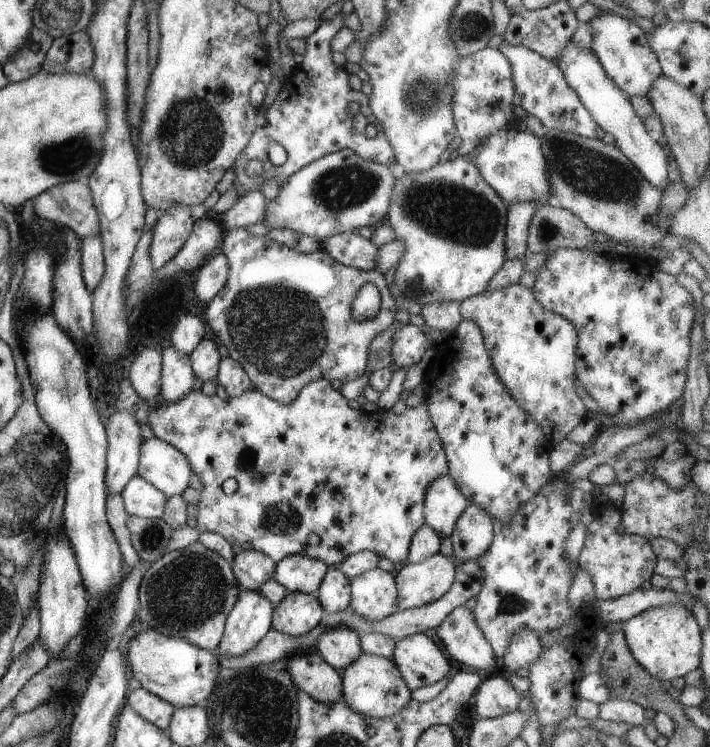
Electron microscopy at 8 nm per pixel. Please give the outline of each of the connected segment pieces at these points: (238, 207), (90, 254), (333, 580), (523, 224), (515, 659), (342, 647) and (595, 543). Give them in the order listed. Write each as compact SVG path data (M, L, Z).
M260 189L245 192L226 212L217 216L224 231L236 227L259 227L263 222L265 197Z
M100 234L82 240L81 269L87 289L93 294L105 274L103 238Z
M328 567L316 595L327 613L344 611L351 601L351 580L336 567Z
M530 201L509 204L504 253L506 259L524 257L528 252L527 236L536 209L536 203Z
M519 627L503 656L506 668L512 672L516 672L519 668L529 669L543 651L538 639L539 635L536 632Z
M346 625L324 631L314 644L314 651L337 671L342 672L361 655L361 636Z
M603 504L594 508L594 516L593 522L587 526L587 535L577 561L580 568L586 569L592 575L595 598L617 599L640 589L644 582L651 580L658 561L649 539L619 532L620 509Z

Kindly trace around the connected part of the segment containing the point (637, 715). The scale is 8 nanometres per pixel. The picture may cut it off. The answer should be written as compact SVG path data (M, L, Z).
M610 698L599 706L599 717L604 720L626 722L630 726L645 727L651 721L646 717L646 709L638 703L624 699Z

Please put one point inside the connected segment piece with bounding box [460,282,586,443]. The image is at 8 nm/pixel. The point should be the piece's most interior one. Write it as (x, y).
(532, 349)

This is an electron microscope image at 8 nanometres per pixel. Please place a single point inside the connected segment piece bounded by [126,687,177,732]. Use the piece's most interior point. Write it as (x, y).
(159, 712)

